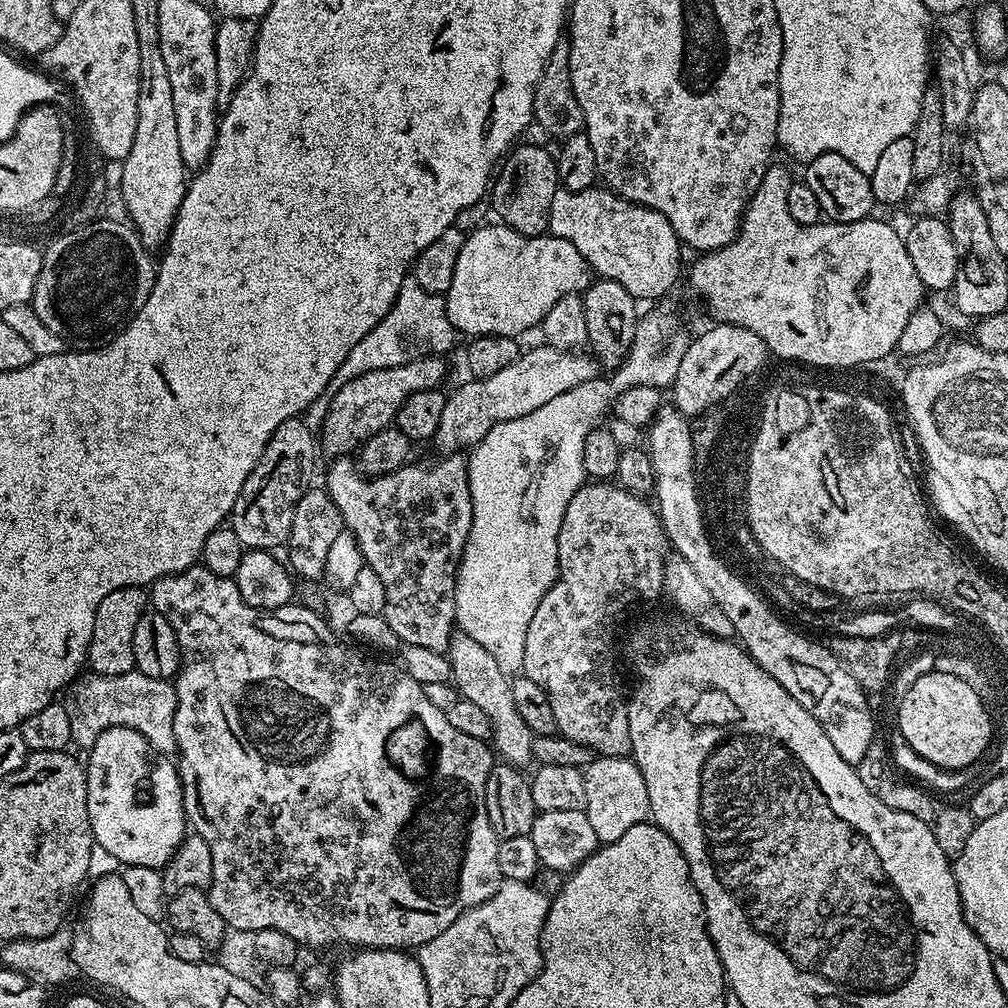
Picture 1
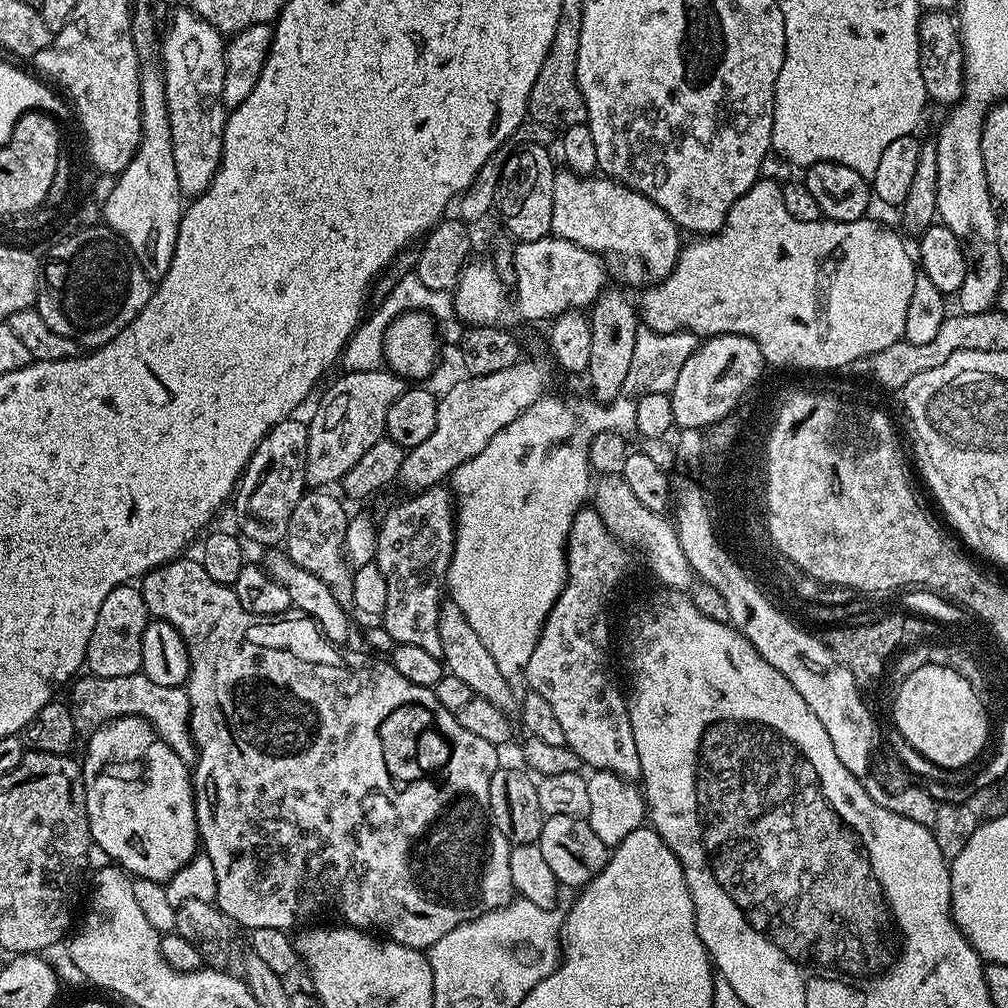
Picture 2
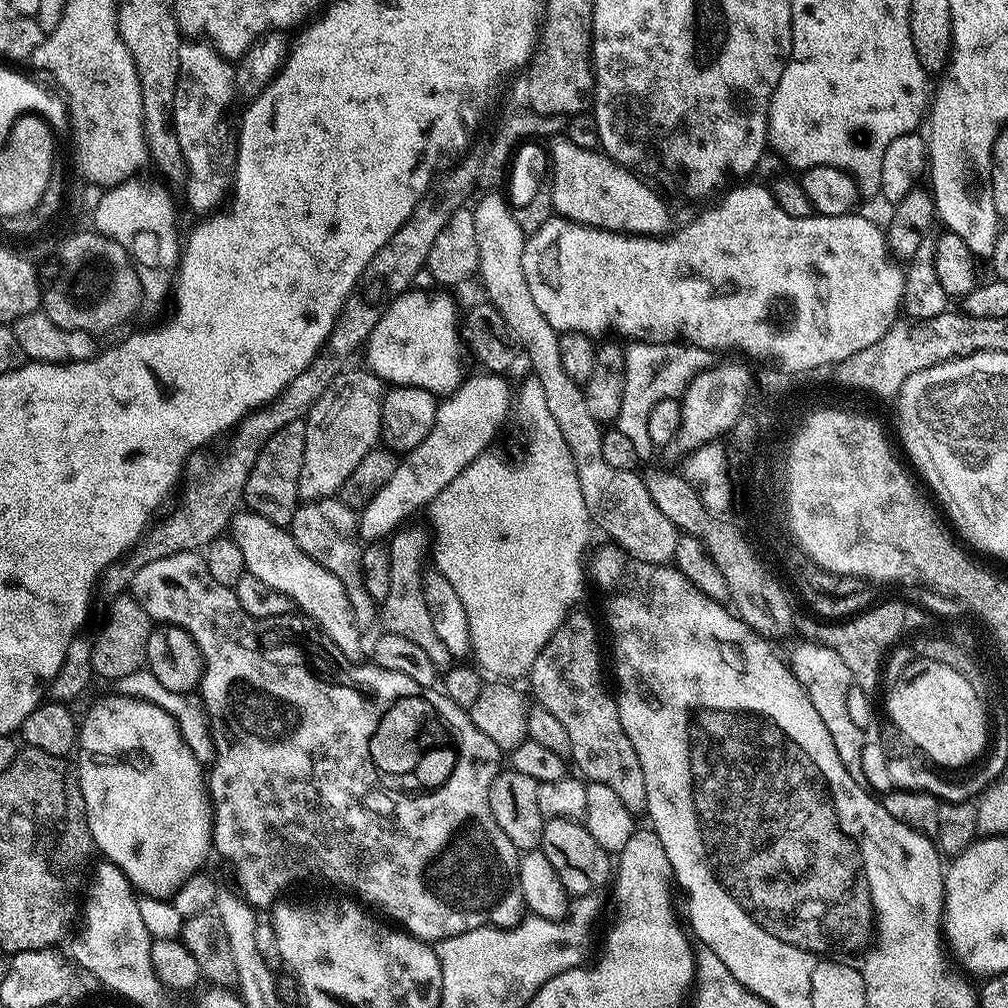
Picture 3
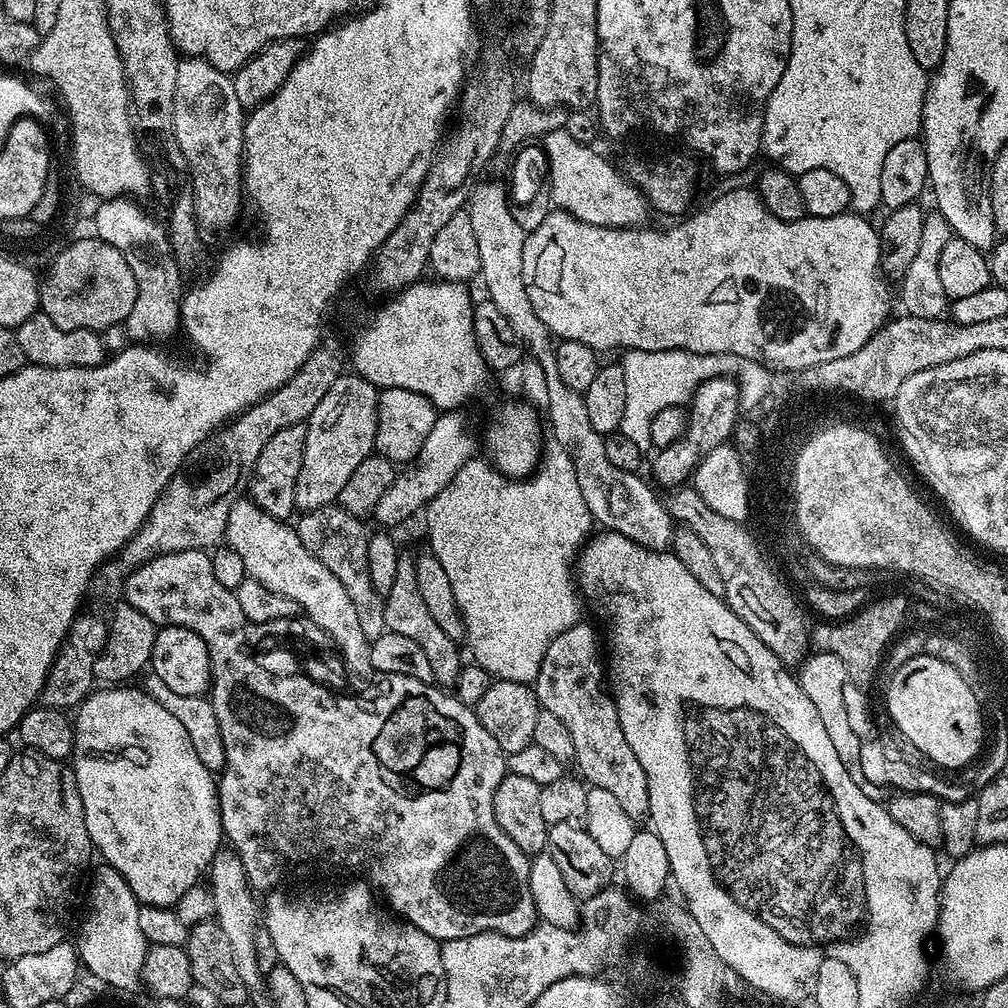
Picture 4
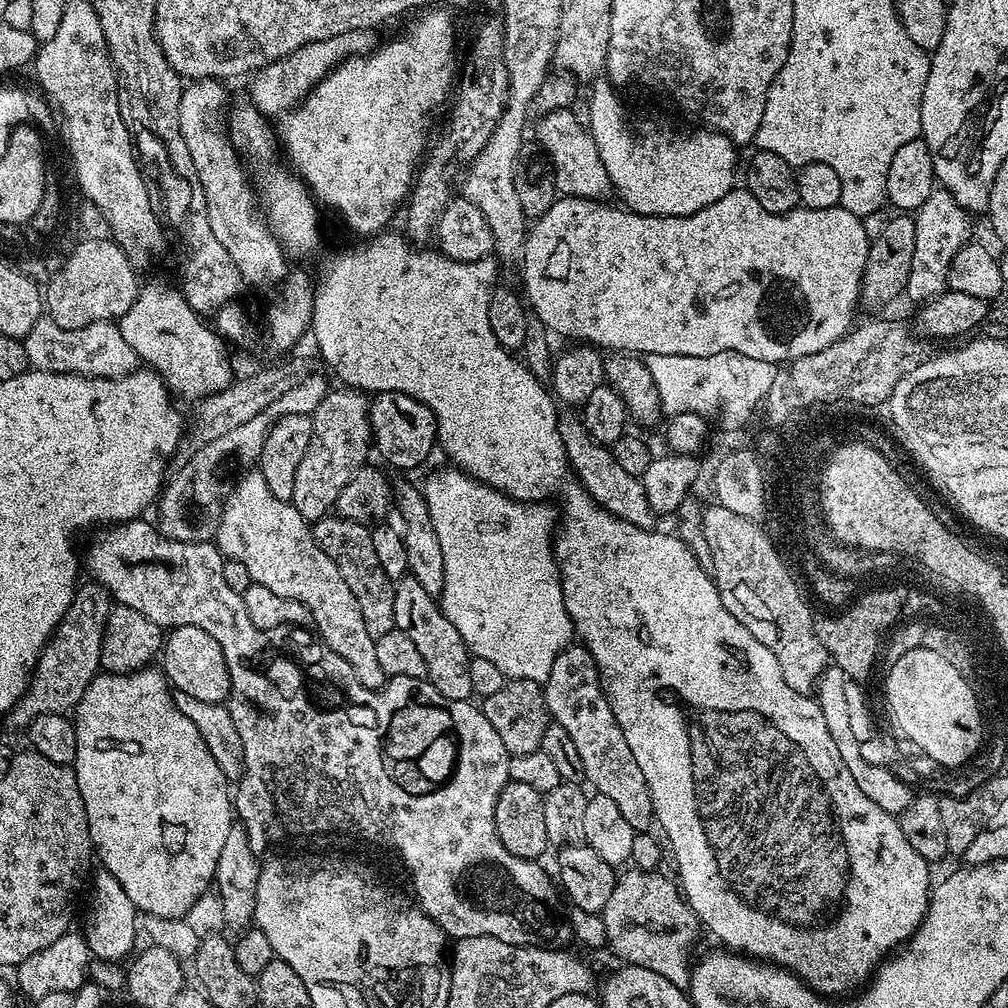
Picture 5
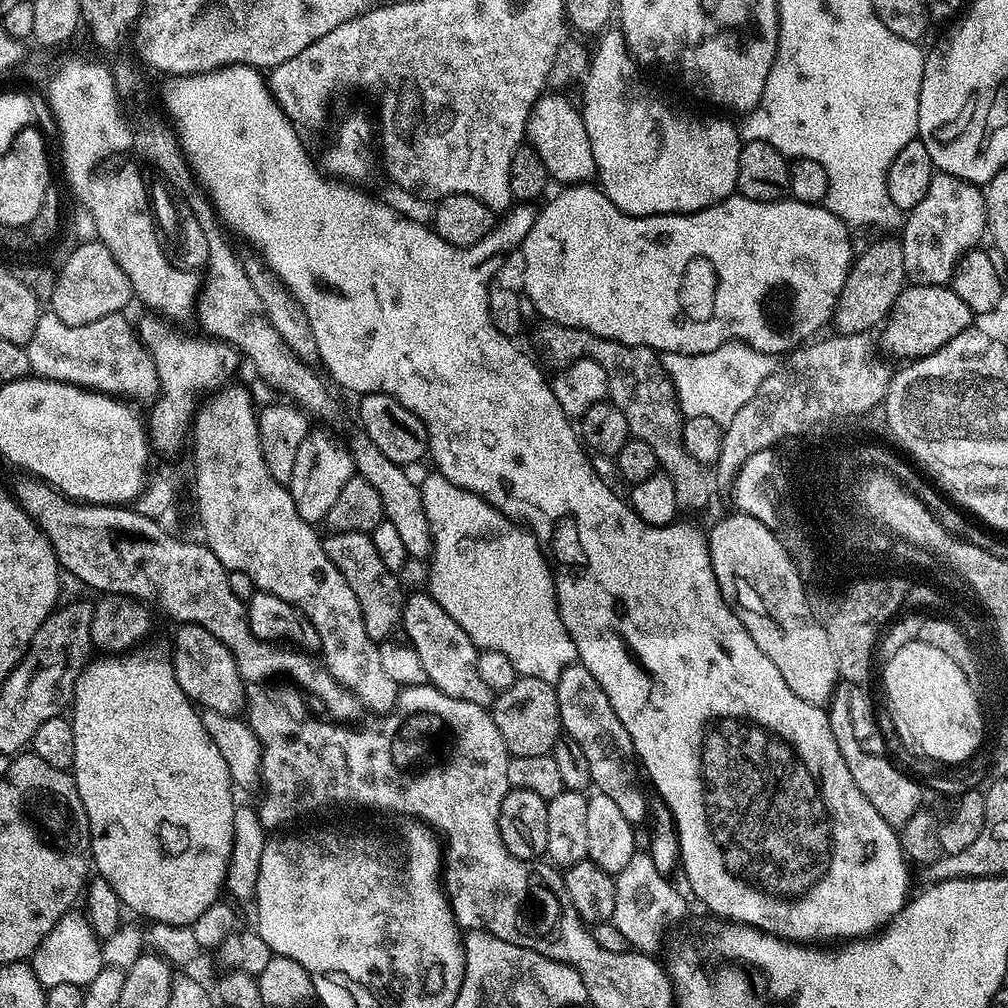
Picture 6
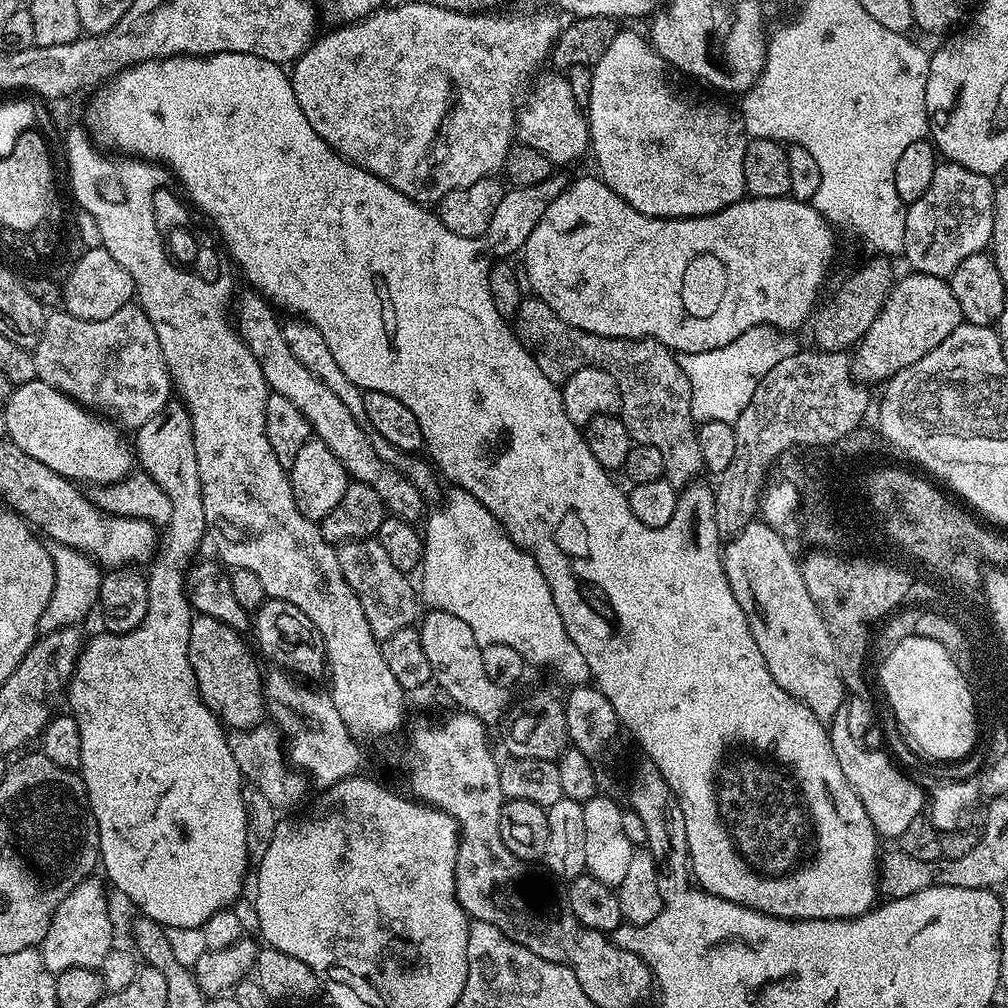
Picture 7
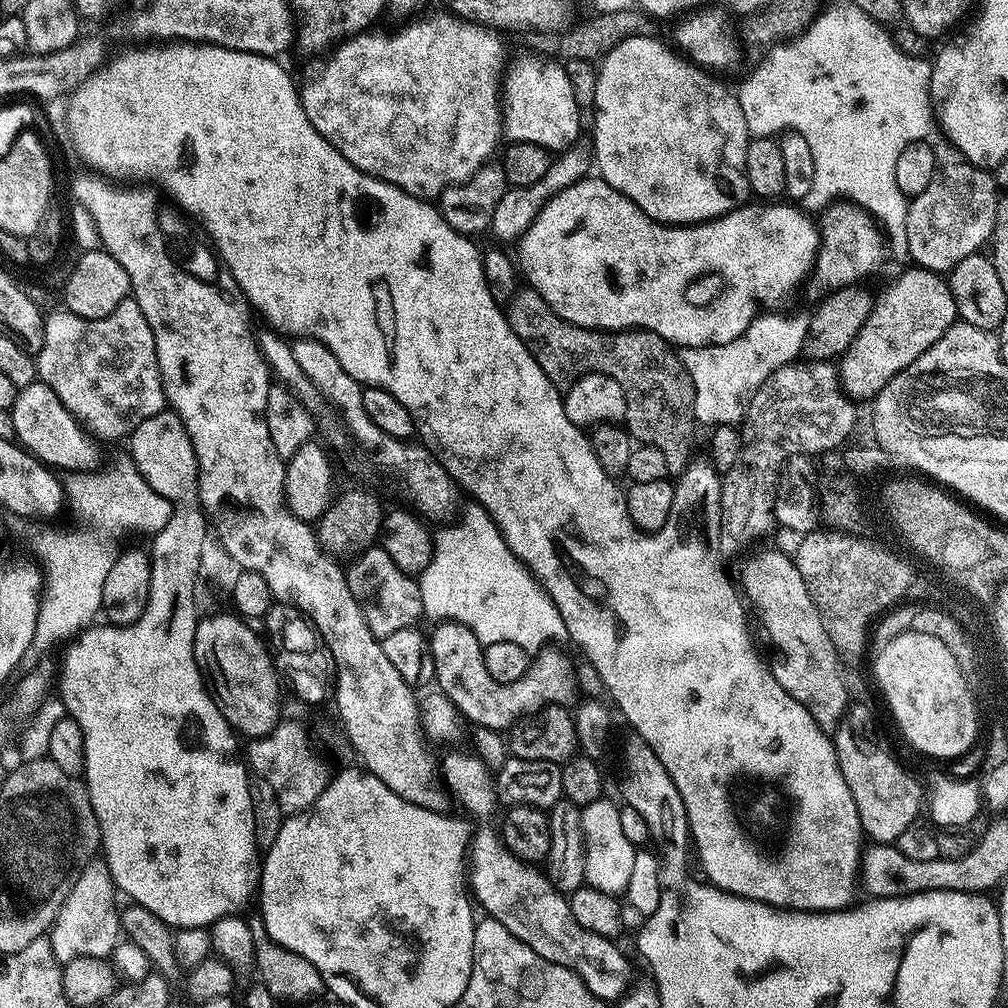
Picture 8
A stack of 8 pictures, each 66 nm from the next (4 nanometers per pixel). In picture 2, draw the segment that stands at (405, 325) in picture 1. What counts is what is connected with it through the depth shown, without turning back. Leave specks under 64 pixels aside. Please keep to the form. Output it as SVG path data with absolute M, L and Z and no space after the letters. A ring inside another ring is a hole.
M408 270L408 273L393 286L392 290L385 296L384 301L371 312L370 315L356 329L356 333L349 338L348 345L340 353L338 361L339 367L344 372L365 372L380 368L385 363L384 359L384 339L386 330L404 312L428 312L438 325L439 333L445 345L459 345L464 339L466 331L465 325L456 316L456 305L452 292L442 290L430 290L430 286L422 283L422 278L418 278L415 271Z

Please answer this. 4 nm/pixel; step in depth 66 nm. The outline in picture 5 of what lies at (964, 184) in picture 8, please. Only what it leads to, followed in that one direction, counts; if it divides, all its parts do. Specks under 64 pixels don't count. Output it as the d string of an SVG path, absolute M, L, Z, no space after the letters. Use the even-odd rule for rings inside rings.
M937 187L922 202L922 206L914 213L916 225L914 226L914 259L910 261L910 278L906 278L904 287L907 299L927 302L949 291L948 271L950 262L954 260L954 254L962 250L962 246L973 239L973 217L948 191Z

